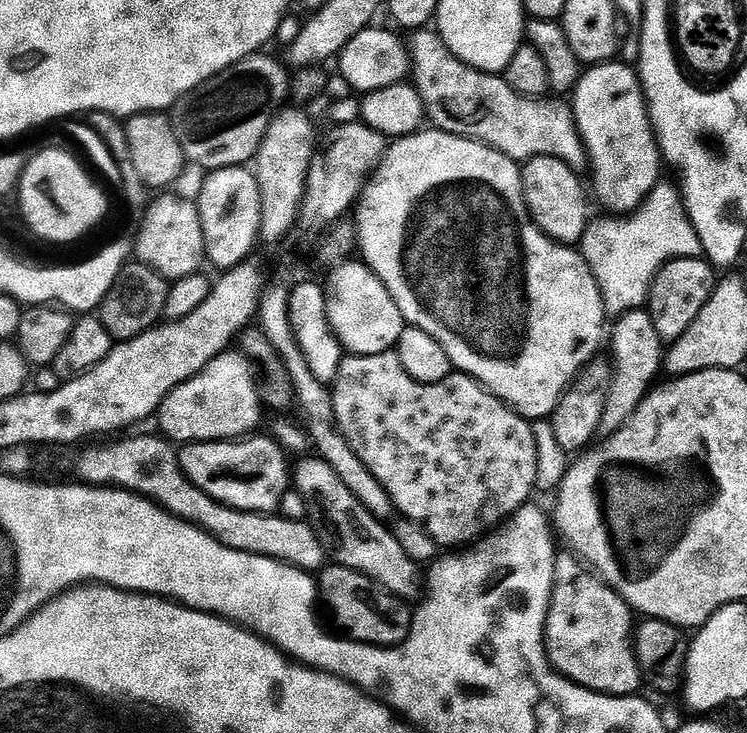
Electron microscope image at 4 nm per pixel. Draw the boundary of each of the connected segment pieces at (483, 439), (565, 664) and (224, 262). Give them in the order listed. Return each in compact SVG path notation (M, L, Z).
M395 351L374 354L373 356L345 355L341 359L336 372L336 385L331 385L332 409L336 415L336 427L340 433L348 439L348 445L358 454L358 458L378 478L378 482L384 487L387 499L393 509L401 517L407 518L413 524L421 524L436 541L437 545L456 544L452 546L468 546L481 539L485 534L504 523L509 516L523 508L533 499L532 492L536 488L536 475L538 474L538 446L534 442L532 424L521 416L515 408L509 408L504 401L492 395L483 384L476 383L470 376L453 374L437 384L423 384L410 374L402 366L399 356Z
M561 551L556 558L556 582L552 585L552 604L548 608L548 622L544 626L544 646L548 649L548 661L560 675L575 684L601 692L604 696L630 696L642 688L640 668L634 651L633 609L620 593L616 592L595 571L589 570L571 551Z
M247 167L217 168L209 171L200 188L200 221L207 263L219 270L245 263L260 240L260 187Z

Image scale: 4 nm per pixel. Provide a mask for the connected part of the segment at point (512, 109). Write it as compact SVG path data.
M420 30L413 36L416 37L410 40L410 62L414 86L424 99L427 119L431 123L433 120L439 131L479 140L517 162L527 162L535 156L553 156L574 169L583 169L583 164L585 167L584 142L573 109L560 101L563 99L518 94L499 75L479 72L463 64L435 31Z

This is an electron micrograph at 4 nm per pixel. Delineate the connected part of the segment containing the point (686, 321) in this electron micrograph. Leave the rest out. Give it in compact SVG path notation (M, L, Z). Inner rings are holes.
M703 258L669 260L656 273L656 278L648 289L646 311L652 315L661 341L674 342L679 336L686 334L686 330L690 330L690 322L694 322L698 314L702 314L702 306L706 306L706 302L712 297L712 291L717 283L717 273Z

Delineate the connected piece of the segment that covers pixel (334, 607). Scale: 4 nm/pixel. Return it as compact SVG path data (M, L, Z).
M328 566L318 576L318 600L328 607L332 620L345 637L357 644L371 644L377 648L395 648L404 643L412 629L413 609L407 608L399 596L381 588L376 581L349 568Z

